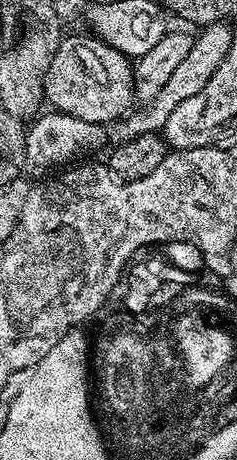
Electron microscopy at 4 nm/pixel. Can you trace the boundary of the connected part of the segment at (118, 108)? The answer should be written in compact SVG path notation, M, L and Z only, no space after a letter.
M66 35L51 58L51 66L45 75L45 100L56 111L71 114L71 118L83 118L83 122L95 122L109 126L112 120L120 121L135 102L133 82L134 61L115 50L104 40L89 36Z

